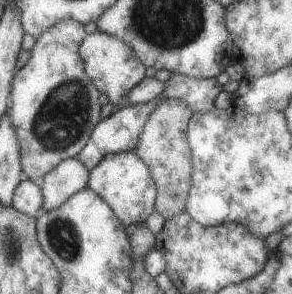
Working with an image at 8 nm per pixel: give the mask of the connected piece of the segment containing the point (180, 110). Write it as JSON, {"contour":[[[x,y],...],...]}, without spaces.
{"contour":[[[170,98],[162,102],[150,116],[145,133],[135,151],[153,171],[157,183],[158,196],[155,209],[165,220],[187,213],[190,191],[193,185],[193,149],[189,142],[189,125],[195,111],[190,104],[180,98]]]}

